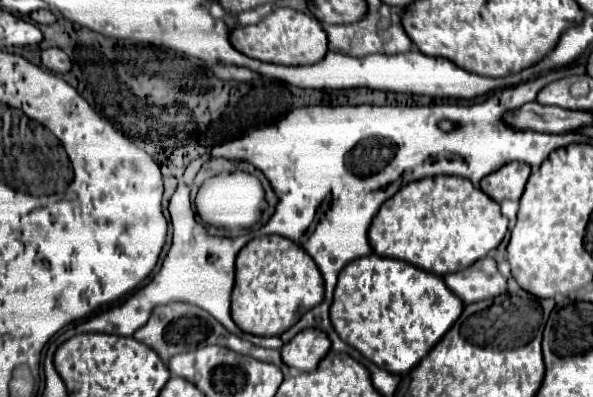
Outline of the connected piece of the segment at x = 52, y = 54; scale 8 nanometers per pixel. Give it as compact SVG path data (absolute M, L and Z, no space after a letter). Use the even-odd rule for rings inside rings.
M58 48L44 50L42 56L40 56L40 60L42 60L44 68L48 68L48 70L52 70L56 74L66 74L72 68L70 58L62 50L58 50Z

